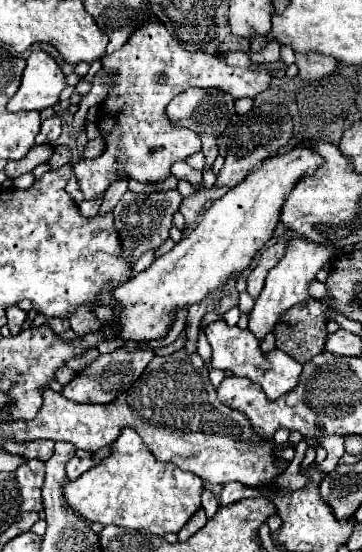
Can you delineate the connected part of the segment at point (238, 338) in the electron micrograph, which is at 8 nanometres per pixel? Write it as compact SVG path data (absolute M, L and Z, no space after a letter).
M218 320L218 322L210 324L204 332L214 350L212 366L220 368L220 370L228 370L234 376L244 376L244 378L256 382L270 400L284 396L288 392L288 388L294 388L294 384L298 384L298 376L302 374L302 364L296 362L294 358L282 354L278 348L274 348L270 352L262 352L260 348L254 348L256 338L250 330L240 330L238 326L228 326L224 320Z

